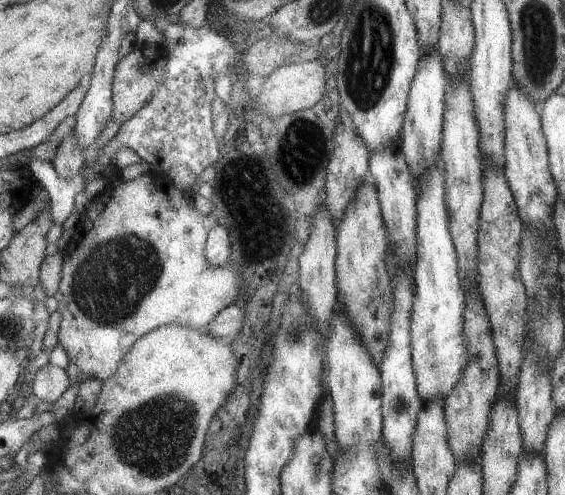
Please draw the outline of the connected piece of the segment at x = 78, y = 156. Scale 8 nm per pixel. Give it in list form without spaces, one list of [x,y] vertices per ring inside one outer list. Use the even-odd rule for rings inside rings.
[[[71,131],[70,135],[57,145],[54,159],[51,161],[56,178],[61,181],[69,180],[79,173],[84,163],[84,157]]]

